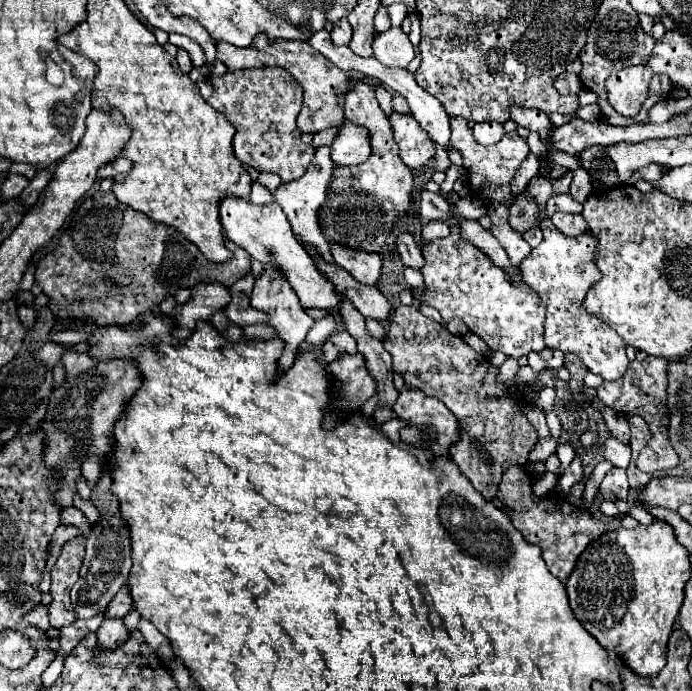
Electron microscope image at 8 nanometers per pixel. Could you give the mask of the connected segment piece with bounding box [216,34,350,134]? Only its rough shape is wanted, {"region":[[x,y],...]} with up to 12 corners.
{"region":[[308,42],[216,44],[232,70],[278,66],[304,88],[302,132],[344,124],[350,78]]}

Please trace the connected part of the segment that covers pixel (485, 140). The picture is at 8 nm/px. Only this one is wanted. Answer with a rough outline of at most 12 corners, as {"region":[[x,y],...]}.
{"region":[[498,122],[474,124],[474,138],[482,146],[502,140]]}

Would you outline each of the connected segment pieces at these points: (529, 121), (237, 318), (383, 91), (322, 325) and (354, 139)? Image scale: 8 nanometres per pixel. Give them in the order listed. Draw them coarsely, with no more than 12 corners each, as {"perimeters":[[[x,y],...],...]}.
{"perimeters":[[[512,106],[512,120],[540,140],[554,130],[548,116],[540,110]],[[234,294],[226,316],[236,326],[266,322],[246,294]],[[383,85],[376,87],[376,98],[385,114],[394,111],[392,95]],[[332,316],[312,326],[306,344],[318,346],[336,332]],[[346,122],[332,142],[336,166],[368,160],[368,130]]]}

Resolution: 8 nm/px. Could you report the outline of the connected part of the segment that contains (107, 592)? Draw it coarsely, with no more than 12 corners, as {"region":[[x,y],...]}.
{"region":[[94,524],[72,588],[78,618],[104,612],[126,584],[130,530]]}

